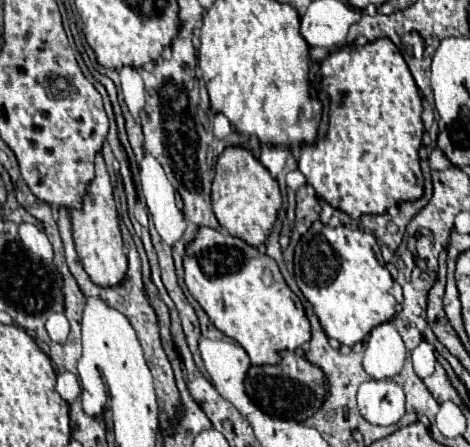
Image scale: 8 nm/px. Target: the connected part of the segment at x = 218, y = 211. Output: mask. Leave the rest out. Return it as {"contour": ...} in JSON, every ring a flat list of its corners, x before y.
{"contour":[[225,148,215,166,215,180,211,186,213,214,231,236,241,238,257,248,265,244,281,208,281,192,277,182,261,166,261,162,245,148]]}

